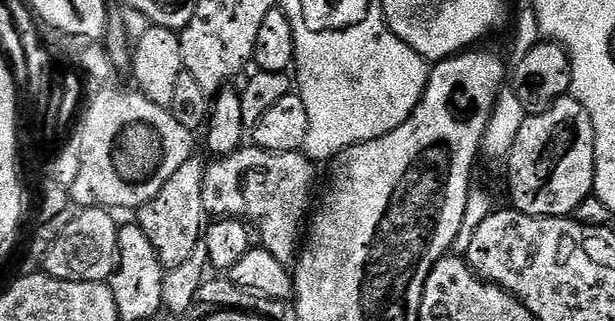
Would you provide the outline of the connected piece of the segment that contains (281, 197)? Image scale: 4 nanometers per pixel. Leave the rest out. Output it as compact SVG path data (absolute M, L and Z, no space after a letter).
M244 146L234 155L243 168L231 164L228 168L208 166L205 170L205 182L201 186L201 202L205 202L205 210L211 218L242 218L248 225L259 227L257 240L262 247L268 248L277 258L277 262L290 265L300 251L301 233L308 219L307 207L311 204L311 191L315 188L315 172L313 162L302 151L270 152L264 148Z

